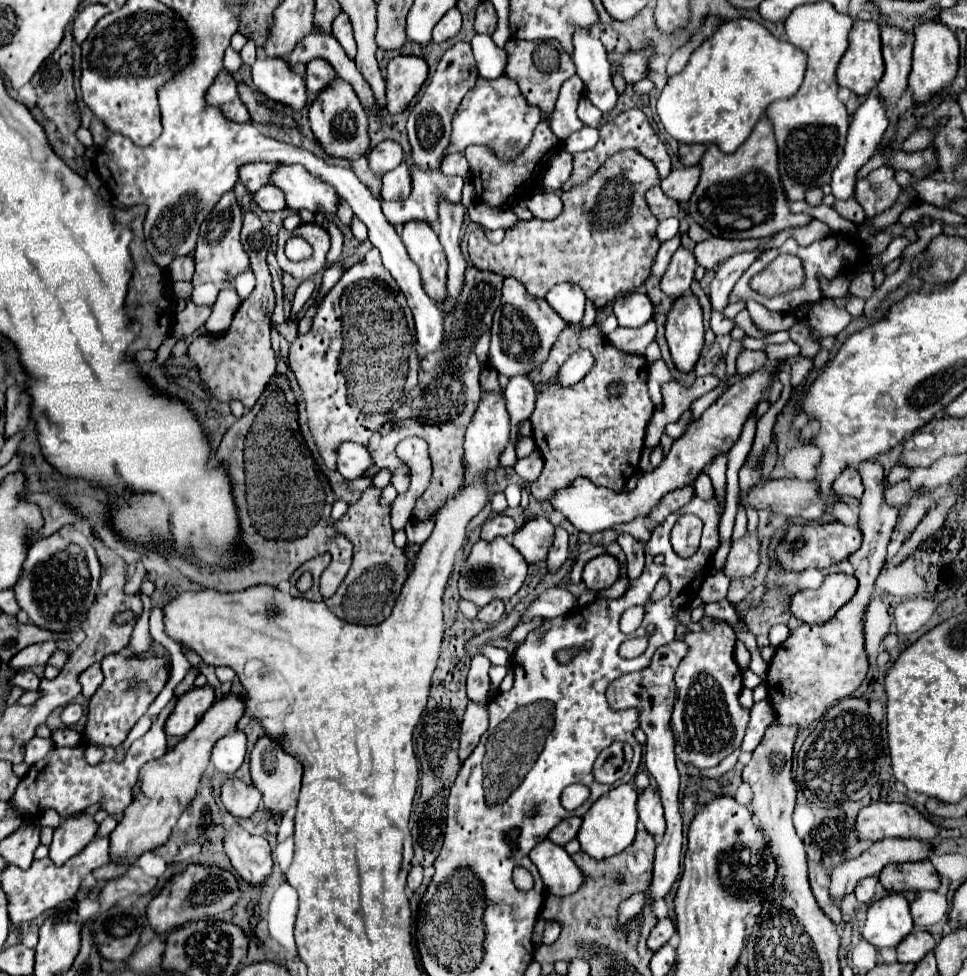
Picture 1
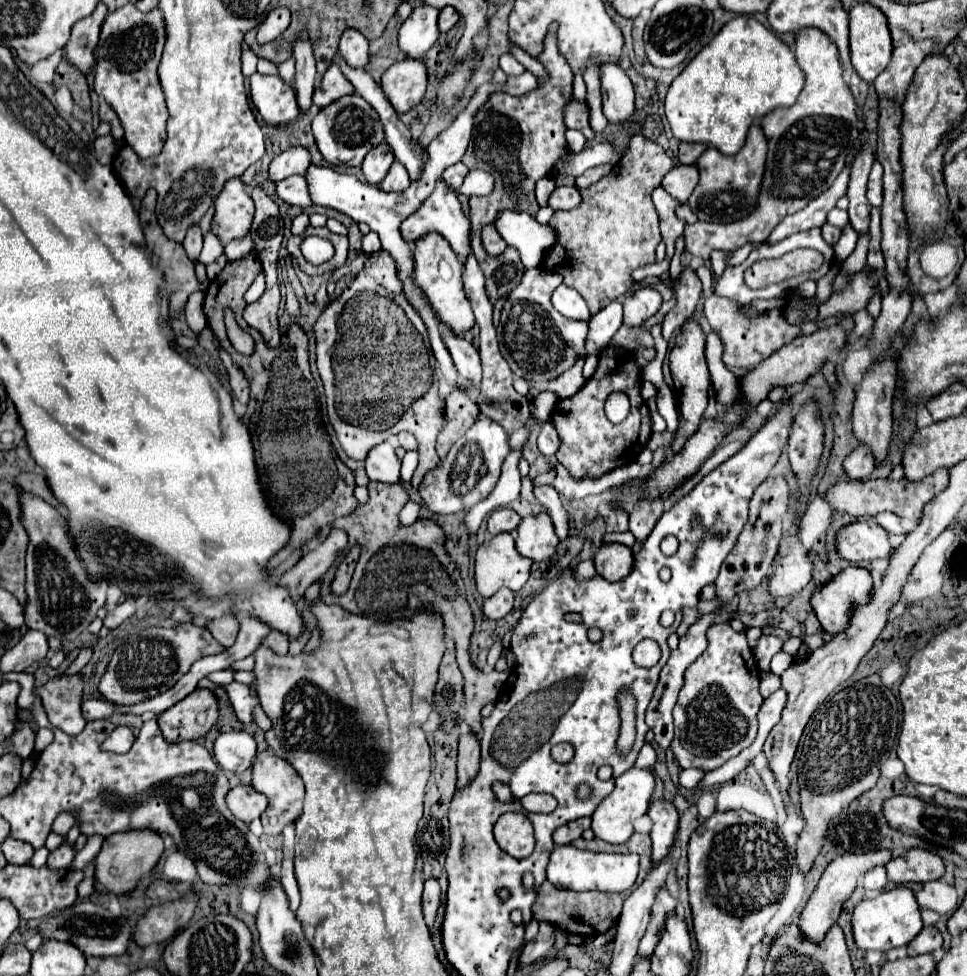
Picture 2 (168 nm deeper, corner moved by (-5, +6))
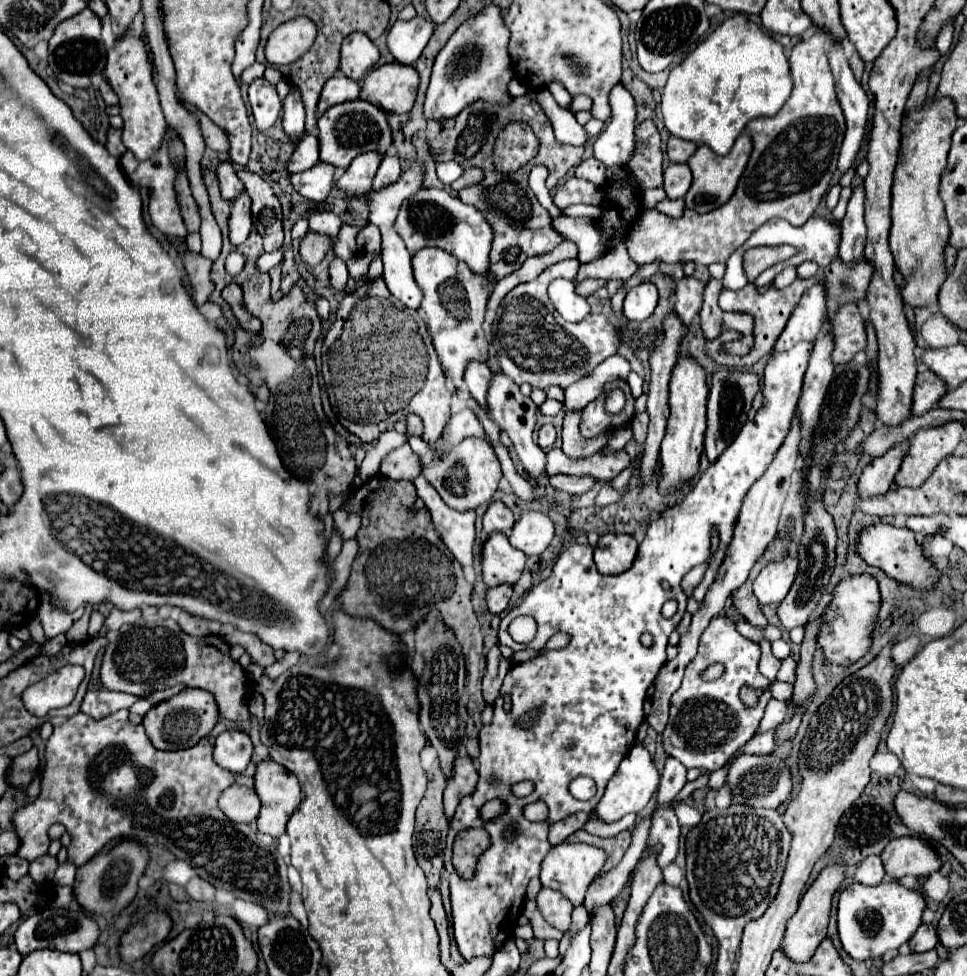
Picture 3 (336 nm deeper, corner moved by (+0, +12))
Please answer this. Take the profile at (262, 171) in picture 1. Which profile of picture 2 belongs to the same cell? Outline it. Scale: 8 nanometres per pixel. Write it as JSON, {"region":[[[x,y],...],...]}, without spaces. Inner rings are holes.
{"region":[[[303,146],[287,148],[279,156],[275,156],[273,162],[269,164],[269,180],[279,182],[293,174],[305,174],[309,164],[311,164],[311,156],[309,156],[307,148],[303,148]]]}

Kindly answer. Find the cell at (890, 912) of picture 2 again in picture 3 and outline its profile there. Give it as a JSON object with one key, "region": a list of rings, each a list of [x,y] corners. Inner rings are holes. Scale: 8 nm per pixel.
{"region":[[[854,882],[838,898],[838,936],[842,948],[854,960],[882,958],[886,952],[900,948],[912,938],[922,924],[924,908],[924,896],[898,882],[878,886],[862,886],[860,882]]]}

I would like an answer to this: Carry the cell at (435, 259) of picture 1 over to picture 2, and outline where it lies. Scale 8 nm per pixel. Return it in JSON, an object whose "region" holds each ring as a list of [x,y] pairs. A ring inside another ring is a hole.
{"region":[[[425,234],[415,242],[415,276],[419,286],[423,286],[423,292],[431,300],[433,308],[437,310],[439,318],[451,326],[457,334],[463,334],[475,324],[473,310],[467,302],[467,296],[463,292],[463,282],[461,282],[461,270],[463,266],[457,260],[457,254],[447,246],[447,240],[441,234]]]}

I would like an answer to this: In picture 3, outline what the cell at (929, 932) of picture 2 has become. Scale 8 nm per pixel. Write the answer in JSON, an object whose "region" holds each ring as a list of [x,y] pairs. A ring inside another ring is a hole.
{"region":[[[922,924],[916,934],[910,938],[910,950],[912,952],[928,952],[932,948],[936,948],[938,944],[938,936],[936,936],[936,928],[932,924]]]}

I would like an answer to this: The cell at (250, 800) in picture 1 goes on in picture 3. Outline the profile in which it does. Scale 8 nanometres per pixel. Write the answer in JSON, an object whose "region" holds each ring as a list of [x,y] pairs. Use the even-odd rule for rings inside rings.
{"region":[[[232,784],[230,788],[226,788],[226,792],[222,792],[222,796],[218,798],[218,804],[220,804],[220,810],[230,820],[240,824],[254,822],[260,812],[260,800],[256,792],[242,784]]]}

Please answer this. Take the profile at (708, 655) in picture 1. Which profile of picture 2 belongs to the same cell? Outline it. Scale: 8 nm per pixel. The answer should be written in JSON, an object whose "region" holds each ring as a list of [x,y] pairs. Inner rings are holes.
{"region":[[[715,624],[707,630],[707,650],[685,670],[685,684],[679,692],[675,706],[675,738],[671,750],[681,768],[701,768],[705,772],[723,766],[729,758],[737,756],[757,736],[757,712],[763,704],[759,694],[759,668],[755,666],[753,652],[747,644],[745,632],[733,630],[729,624]]]}

